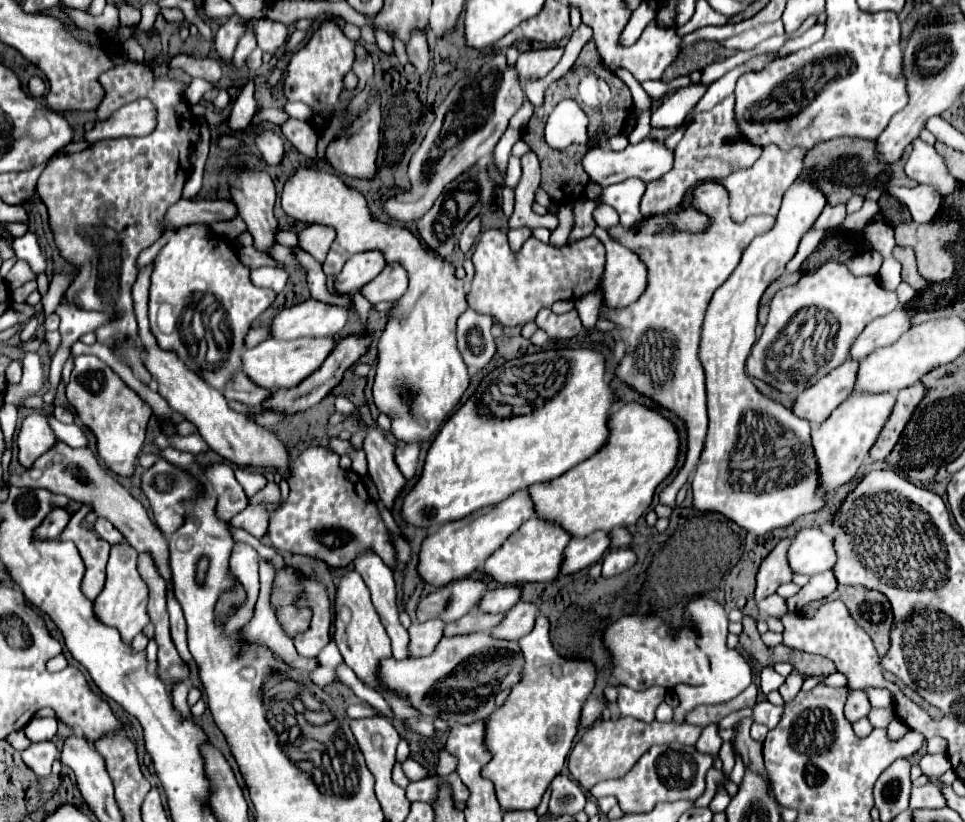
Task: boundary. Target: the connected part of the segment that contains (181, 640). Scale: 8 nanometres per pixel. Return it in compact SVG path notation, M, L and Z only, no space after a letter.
M168 585L170 593L168 593L168 613L170 613L170 631L172 631L172 641L180 653L180 657L188 663L192 661L192 655L188 651L186 645L186 623L184 623L184 615L182 609L178 605L178 601L172 597L172 585Z

